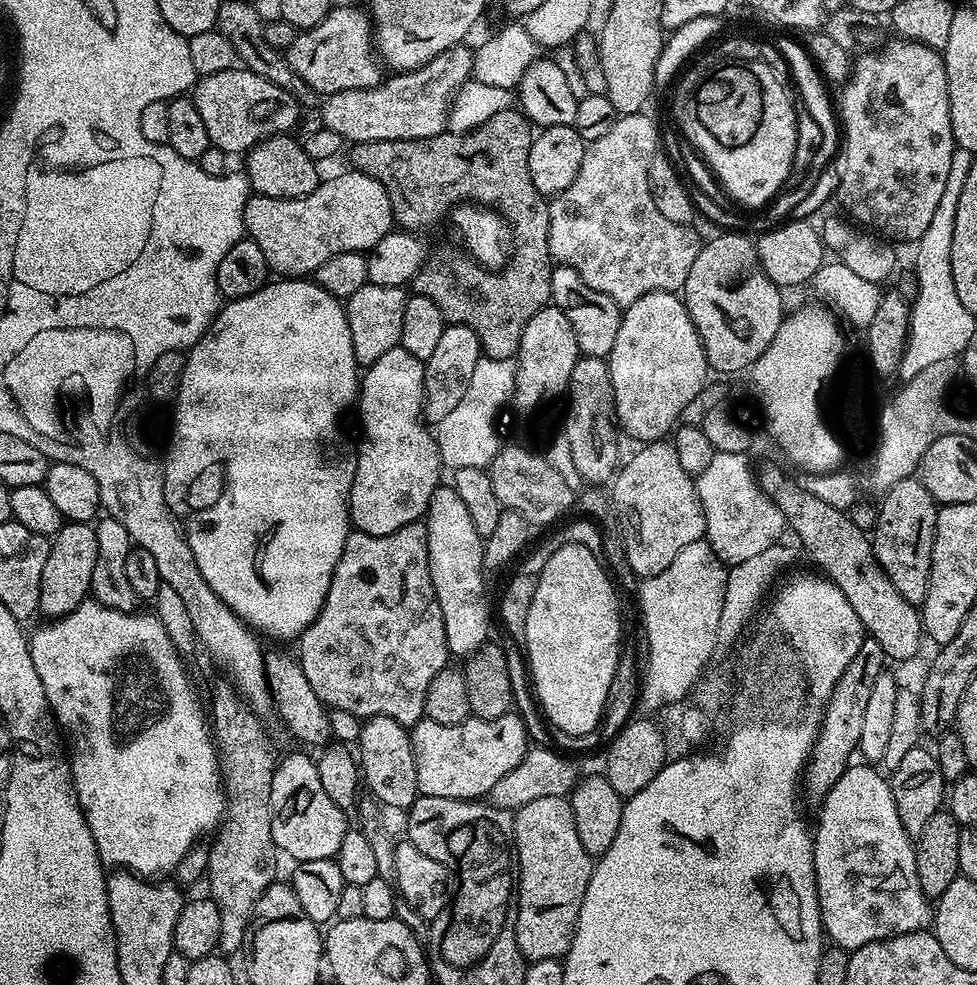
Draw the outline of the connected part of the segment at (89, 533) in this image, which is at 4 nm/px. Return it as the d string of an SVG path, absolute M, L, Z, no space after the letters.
M64 523L48 545L46 567L42 570L40 612L48 618L70 614L82 601L89 599L92 591L94 562L98 558L98 538L91 523Z

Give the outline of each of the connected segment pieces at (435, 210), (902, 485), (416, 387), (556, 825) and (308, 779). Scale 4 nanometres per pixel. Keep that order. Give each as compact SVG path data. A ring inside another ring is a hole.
M515 107L494 114L482 126L469 132L445 130L436 136L421 140L379 140L352 144L351 167L382 182L390 198L392 219L401 229L413 234L419 228L428 228L447 217L459 205L479 204L499 214L510 229L510 255L503 268L489 270L477 264L471 256L460 252L440 252L429 259L411 282L415 295L430 298L442 310L448 324L470 326L480 335L480 346L484 356L499 360L512 360L522 342L522 330L526 322L538 314L538 310L549 307L552 291L550 278L554 261L548 241L549 201L530 182L530 146L534 135L533 125L527 116Z
M914 476L895 484L883 493L881 500L884 501L875 509L876 520L870 529L876 561L882 566L886 578L894 582L894 590L898 590L898 594L902 594L906 602L923 605L926 590L930 586L938 505L926 490L926 486Z
M397 347L394 350L386 350L386 354L382 354L382 358L378 358L378 362L367 365L365 374L358 384L358 408L360 404L360 428L364 431L364 441L359 441L358 455L356 458L356 473L354 474L354 482L352 489L348 495L348 515L350 524L355 531L365 532L371 536L385 536L386 534L394 534L398 530L402 530L402 526L417 523L427 513L428 503L437 488L441 487L440 472L442 473L442 465L440 462L440 451L436 445L435 435L430 431L429 425L422 419L422 405L424 403L424 361L414 358L414 354L407 352L405 348Z
M565 797L534 798L526 806L515 809L514 838L516 860L520 864L520 883L516 893L516 941L525 961L560 960L567 956L576 933L578 914L582 910L582 898L586 898L586 886L592 877L593 857L578 839L574 826L571 803Z
M292 752L277 763L270 782L270 810L272 841L283 855L285 852L293 856L296 862L333 859L338 846L342 846L342 838L350 831L345 809L330 802L326 790L322 790L316 760L304 752Z

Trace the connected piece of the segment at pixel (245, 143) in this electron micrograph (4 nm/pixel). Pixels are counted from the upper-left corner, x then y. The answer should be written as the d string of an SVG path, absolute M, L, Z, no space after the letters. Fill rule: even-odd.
M233 66L222 70L218 74L210 74L197 79L191 89L190 98L194 106L198 106L198 114L202 114L202 122L206 125L206 134L210 134L212 148L221 148L224 152L251 152L255 144L261 144L272 136L291 133L292 127L300 120L301 105L287 92L274 82L254 74L243 66Z

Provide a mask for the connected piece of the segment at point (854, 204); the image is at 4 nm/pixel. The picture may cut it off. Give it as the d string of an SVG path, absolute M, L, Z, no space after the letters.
M892 38L879 52L880 56L865 58L860 80L849 79L841 87L845 88L840 92L840 104L838 100L838 120L842 125L844 161L838 164L838 201L857 225L892 242L915 242L922 238L926 226L930 226L930 217L938 210L942 190L946 190L946 177L950 175L952 150L957 147L950 122L948 79L943 55L935 48Z

